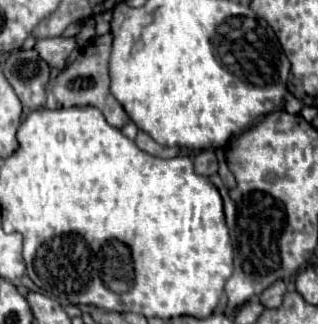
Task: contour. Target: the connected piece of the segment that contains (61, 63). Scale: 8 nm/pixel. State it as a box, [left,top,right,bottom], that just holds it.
[35,37,75,67]

